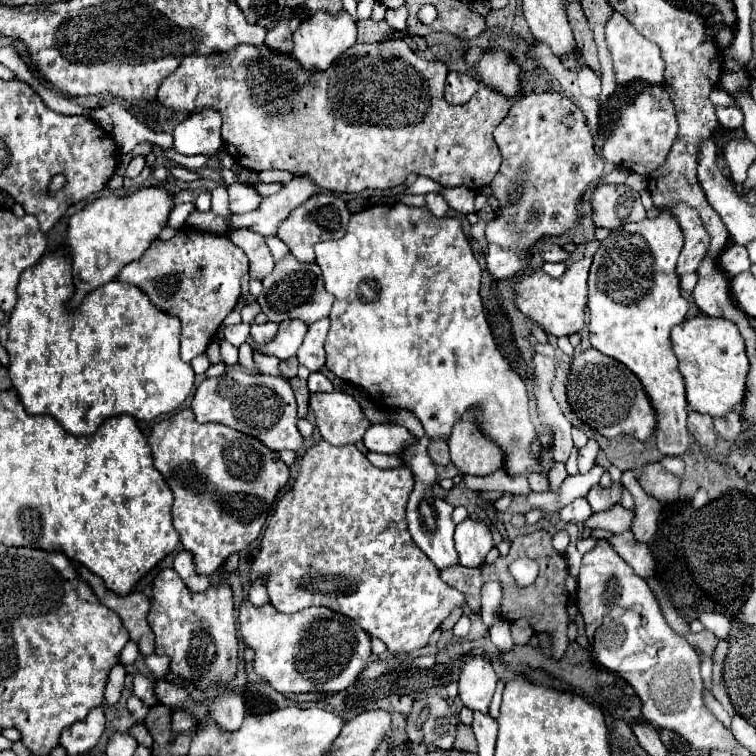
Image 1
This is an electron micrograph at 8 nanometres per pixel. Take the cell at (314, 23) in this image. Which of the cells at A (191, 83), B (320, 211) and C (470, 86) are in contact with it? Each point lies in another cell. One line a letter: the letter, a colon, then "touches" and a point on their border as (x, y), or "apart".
A: touches (323, 69)
B: apart
C: apart

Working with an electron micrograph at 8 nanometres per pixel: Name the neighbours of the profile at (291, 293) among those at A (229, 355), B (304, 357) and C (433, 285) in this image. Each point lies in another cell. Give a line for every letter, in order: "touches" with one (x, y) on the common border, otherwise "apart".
A: apart
B: touches (318, 319)
C: touches (325, 287)

